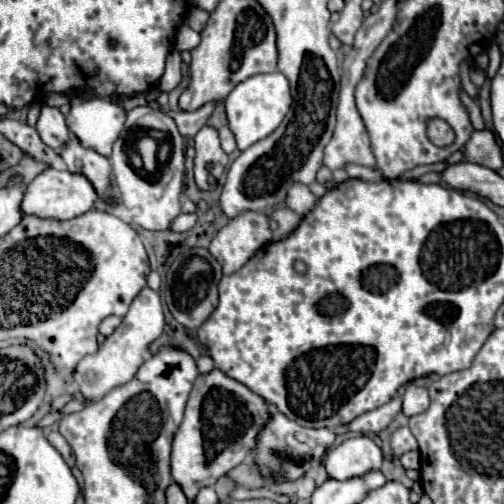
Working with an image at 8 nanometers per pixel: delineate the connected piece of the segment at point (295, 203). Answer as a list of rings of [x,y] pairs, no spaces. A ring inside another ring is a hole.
[[[292,185],[288,197],[286,197],[286,205],[296,211],[298,215],[306,215],[312,211],[312,207],[316,205],[316,197],[310,193],[310,189],[306,185]]]

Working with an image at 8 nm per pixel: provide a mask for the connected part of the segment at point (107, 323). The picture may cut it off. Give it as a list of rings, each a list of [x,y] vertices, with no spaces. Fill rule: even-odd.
[[[110,315],[110,317],[106,317],[102,323],[100,323],[100,327],[98,327],[98,331],[102,333],[102,335],[110,335],[118,325],[122,323],[122,319],[120,317],[116,317],[116,315]]]

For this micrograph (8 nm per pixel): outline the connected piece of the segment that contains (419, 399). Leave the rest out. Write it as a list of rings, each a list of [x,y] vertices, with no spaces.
[[[408,385],[406,387],[406,393],[402,397],[402,413],[406,417],[412,417],[412,415],[418,415],[418,413],[424,413],[430,405],[430,397],[428,397],[428,389],[424,387],[416,387],[416,385]]]

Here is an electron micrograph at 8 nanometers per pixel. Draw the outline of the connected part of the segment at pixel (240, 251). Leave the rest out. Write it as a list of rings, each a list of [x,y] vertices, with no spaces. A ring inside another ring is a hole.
[[[246,211],[218,231],[208,251],[222,265],[222,273],[230,275],[270,239],[272,231],[268,227],[268,217],[264,213]]]

